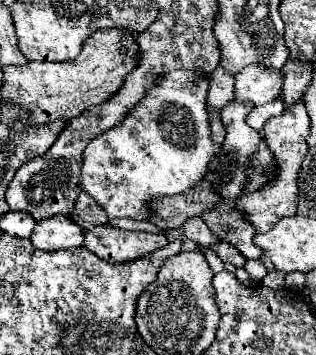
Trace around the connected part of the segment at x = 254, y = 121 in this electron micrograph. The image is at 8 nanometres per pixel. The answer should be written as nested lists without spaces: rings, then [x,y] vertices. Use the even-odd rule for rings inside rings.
[[[272,100],[272,102],[268,102],[268,104],[262,104],[262,106],[254,106],[252,108],[252,112],[248,114],[248,118],[246,118],[246,124],[250,126],[250,128],[254,128],[254,130],[262,130],[262,126],[266,124],[266,120],[268,118],[272,118],[272,116],[276,116],[276,114],[282,114],[282,110],[284,110],[284,102],[282,100]]]

